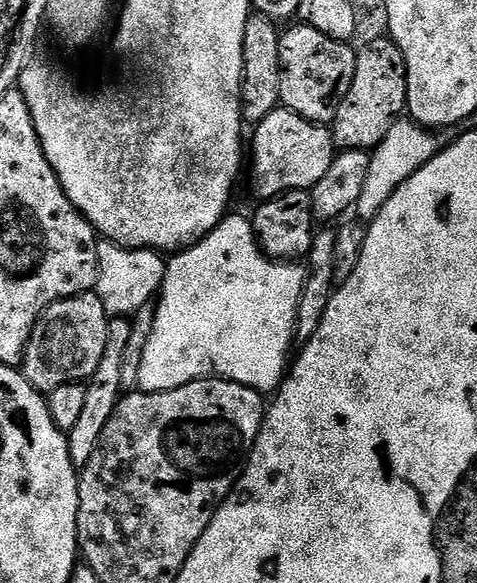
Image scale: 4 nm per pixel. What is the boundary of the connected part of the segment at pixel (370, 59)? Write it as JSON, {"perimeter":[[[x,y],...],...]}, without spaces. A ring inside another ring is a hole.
{"perimeter":[[[382,35],[357,49],[355,79],[351,79],[351,91],[343,99],[335,119],[331,122],[333,144],[338,150],[363,149],[373,151],[383,143],[395,123],[402,120],[407,106],[407,67],[403,51],[392,37]]]}

